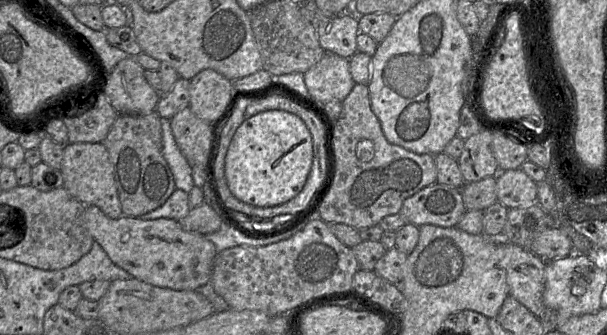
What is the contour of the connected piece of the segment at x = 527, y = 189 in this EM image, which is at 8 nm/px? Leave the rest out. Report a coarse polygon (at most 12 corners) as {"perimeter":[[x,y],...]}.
{"perimeter":[[521,168],[500,171],[497,200],[508,209],[537,201],[538,184]]}

